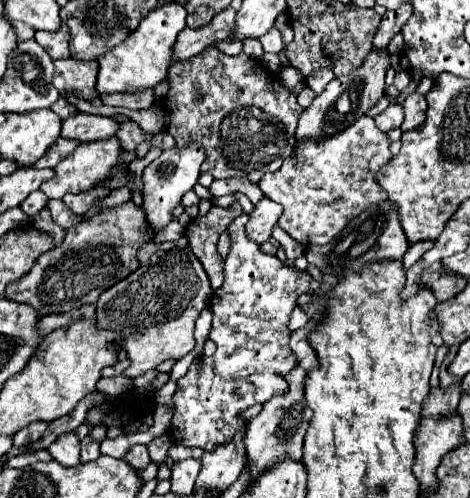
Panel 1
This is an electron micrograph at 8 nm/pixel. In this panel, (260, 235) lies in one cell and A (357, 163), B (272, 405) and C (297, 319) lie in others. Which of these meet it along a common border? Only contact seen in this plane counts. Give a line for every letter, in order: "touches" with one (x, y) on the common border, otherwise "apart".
A: touches (276, 202)
B: apart
C: apart

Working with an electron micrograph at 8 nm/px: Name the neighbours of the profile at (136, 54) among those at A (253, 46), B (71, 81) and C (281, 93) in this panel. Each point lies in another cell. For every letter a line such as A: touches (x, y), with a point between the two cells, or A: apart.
A: apart
B: touches (96, 77)
C: touches (168, 70)

